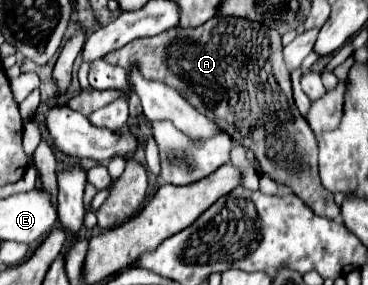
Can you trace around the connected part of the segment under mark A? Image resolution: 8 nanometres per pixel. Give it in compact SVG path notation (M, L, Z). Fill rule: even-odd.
M213 17L195 29L173 27L155 37L135 39L107 53L103 59L127 71L137 63L145 77L173 85L205 117L225 129L233 141L251 149L263 171L277 185L289 187L315 215L327 219L339 217L333 193L321 185L317 139L293 101L289 69L283 61L283 45L277 29L241 17Z

